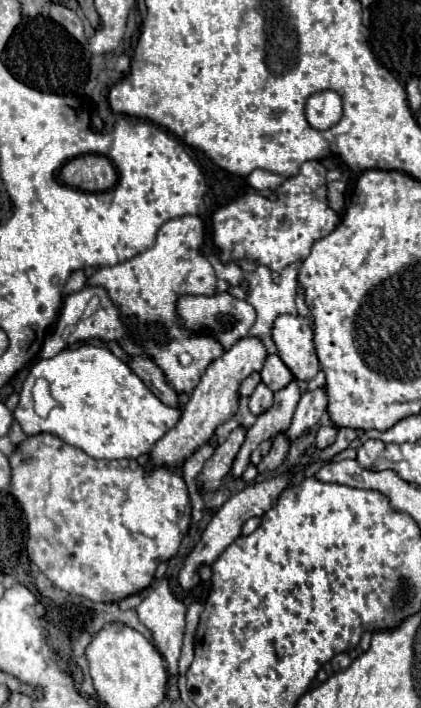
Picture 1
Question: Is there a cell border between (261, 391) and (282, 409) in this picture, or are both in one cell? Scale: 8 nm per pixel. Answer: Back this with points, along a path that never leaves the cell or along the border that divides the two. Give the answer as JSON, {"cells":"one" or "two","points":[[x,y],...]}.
{"cells":"two","points":[[257,416],[268,411],[268,409],[270,409],[271,407],[271,404],[274,404],[274,392]]}

